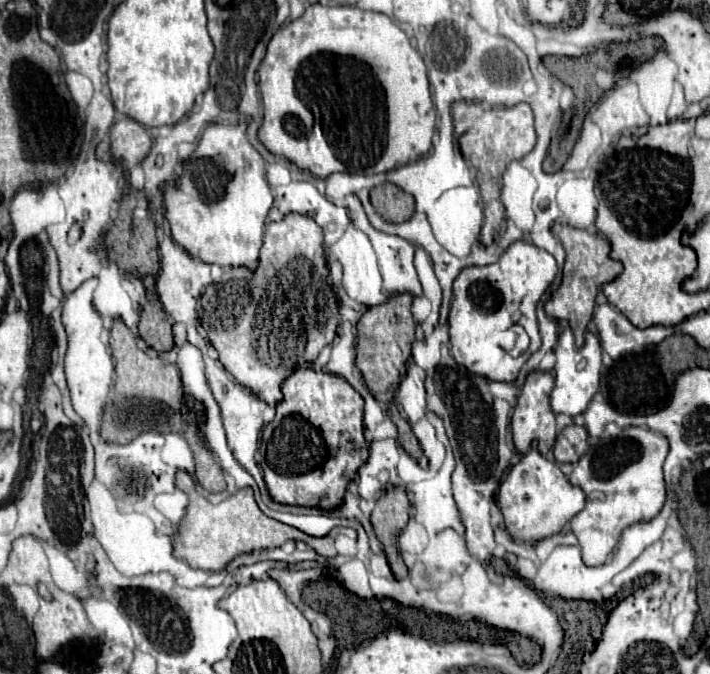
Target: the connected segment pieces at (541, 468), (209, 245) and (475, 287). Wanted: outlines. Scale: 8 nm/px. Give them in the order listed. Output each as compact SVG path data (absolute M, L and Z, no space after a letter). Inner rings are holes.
M537 449L527 451L519 463L507 471L497 495L497 507L505 517L505 527L517 541L537 541L559 533L583 505L585 493L571 485L559 465L547 461Z
M243 121L235 125L207 125L195 153L183 163L179 187L175 191L167 191L167 187L163 187L163 199L171 235L183 249L189 251L191 257L199 257L205 263L217 263L221 267L247 267L249 271L255 271L273 193L265 179L265 161L247 141L245 129L247 125ZM221 169L231 175L223 195L219 185Z
M529 241L511 243L493 265L461 269L459 277L453 281L453 301L449 311L453 359L481 377L513 383L523 363L541 347L535 305L549 289L555 275L555 257ZM513 323L523 325L531 337L531 347L519 357L511 357L515 345L515 335L511 333Z

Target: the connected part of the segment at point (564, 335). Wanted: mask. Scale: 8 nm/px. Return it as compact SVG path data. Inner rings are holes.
M563 327L557 347L555 347L555 357L557 357L557 363L555 363L555 387L551 393L551 409L553 409L553 413L565 413L565 415L575 417L589 407L593 395L599 389L599 377L601 377L599 337L591 331L587 331L583 347L575 347L571 329Z

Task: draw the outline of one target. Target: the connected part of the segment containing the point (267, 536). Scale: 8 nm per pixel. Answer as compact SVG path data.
M177 471L177 487L183 489L189 497L187 513L179 523L179 529L175 533L175 543L173 543L173 555L177 559L183 559L189 563L193 569L203 569L203 571L221 571L231 563L237 555L241 553L251 553L251 551L261 551L261 549L271 549L271 547L281 547L285 541L303 541L309 547L313 547L317 553L323 557L335 557L335 535L339 531L347 533L347 527L337 527L333 529L327 537L311 537L295 527L283 525L281 521L275 521L267 517L255 503L253 489L245 487L239 489L239 493L227 497L225 501L213 505L207 501L203 495L195 491L195 483L185 471Z

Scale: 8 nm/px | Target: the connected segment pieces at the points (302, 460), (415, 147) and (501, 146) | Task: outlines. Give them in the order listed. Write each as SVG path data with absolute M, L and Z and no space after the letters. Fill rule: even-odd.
M301 367L283 381L283 401L277 405L275 419L263 431L265 441L265 483L269 495L287 505L333 509L343 501L347 483L355 477L357 469L367 461L367 441L363 437L363 399L339 375L313 371Z
M315 3L307 7L299 19L283 25L267 43L267 53L259 67L259 89L263 97L263 123L257 131L259 141L271 153L287 157L299 169L309 169L317 177L327 177L335 171L359 175L385 173L426 157L440 140L443 145L457 145L451 105L439 111L437 101L435 104L432 99L427 64L405 31L383 13L363 11L351 5L325 7Z
M459 101L453 105L453 119L455 119L455 131L459 135L461 153L465 159L469 159L469 163L477 171L477 183L485 205L485 221L481 227L479 241L483 245L491 245L505 219L505 207L501 203L501 187L503 187L501 175L511 161L527 155L537 141L533 127L533 111L527 103L519 103L515 107L503 107L503 109L497 107L485 109L481 103Z

